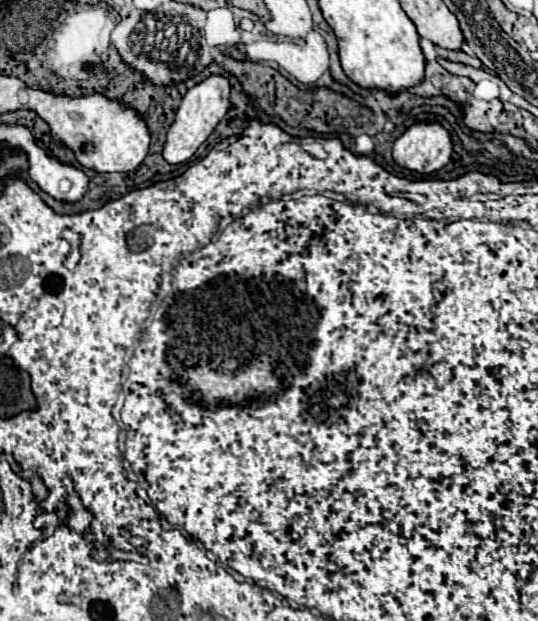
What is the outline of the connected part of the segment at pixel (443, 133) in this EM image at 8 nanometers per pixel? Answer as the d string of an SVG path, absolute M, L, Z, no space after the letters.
M437 119L413 123L393 145L393 159L419 173L439 171L447 165L451 153L451 133Z

